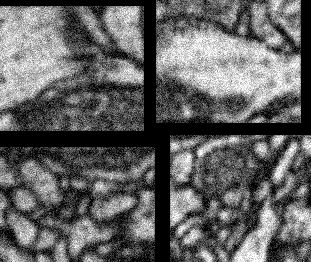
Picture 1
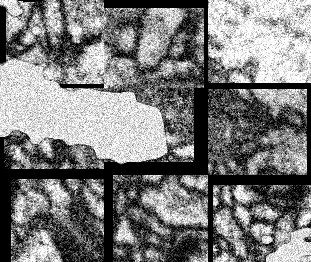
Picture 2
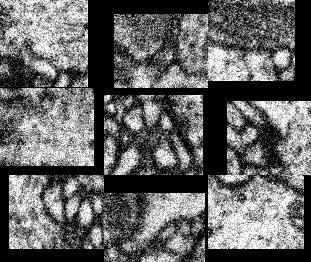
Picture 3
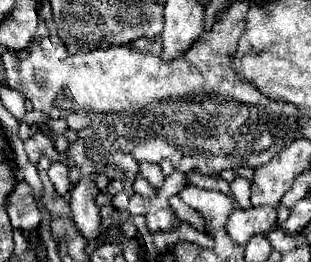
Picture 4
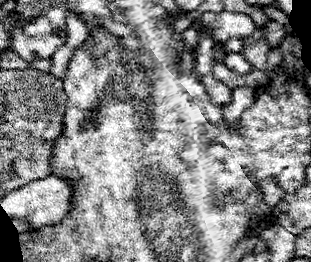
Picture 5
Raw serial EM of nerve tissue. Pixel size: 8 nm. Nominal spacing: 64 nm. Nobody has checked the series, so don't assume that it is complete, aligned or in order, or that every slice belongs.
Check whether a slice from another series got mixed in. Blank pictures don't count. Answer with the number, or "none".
none

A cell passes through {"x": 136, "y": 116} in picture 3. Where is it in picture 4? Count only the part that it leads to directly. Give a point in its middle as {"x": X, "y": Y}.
{"x": 58, "y": 174}

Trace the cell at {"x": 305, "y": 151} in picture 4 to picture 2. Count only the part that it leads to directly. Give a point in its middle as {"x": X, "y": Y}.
{"x": 255, "y": 165}

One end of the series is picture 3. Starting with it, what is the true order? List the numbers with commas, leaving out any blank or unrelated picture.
3, 5, 4, 1, 2

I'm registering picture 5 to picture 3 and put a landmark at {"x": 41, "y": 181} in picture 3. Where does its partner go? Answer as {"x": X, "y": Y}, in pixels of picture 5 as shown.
{"x": 220, "y": 120}

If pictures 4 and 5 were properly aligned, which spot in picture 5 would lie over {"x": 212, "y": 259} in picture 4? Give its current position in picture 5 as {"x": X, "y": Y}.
{"x": 269, "y": 143}

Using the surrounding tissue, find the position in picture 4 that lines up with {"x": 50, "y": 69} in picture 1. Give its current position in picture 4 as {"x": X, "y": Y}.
{"x": 251, "y": 71}

